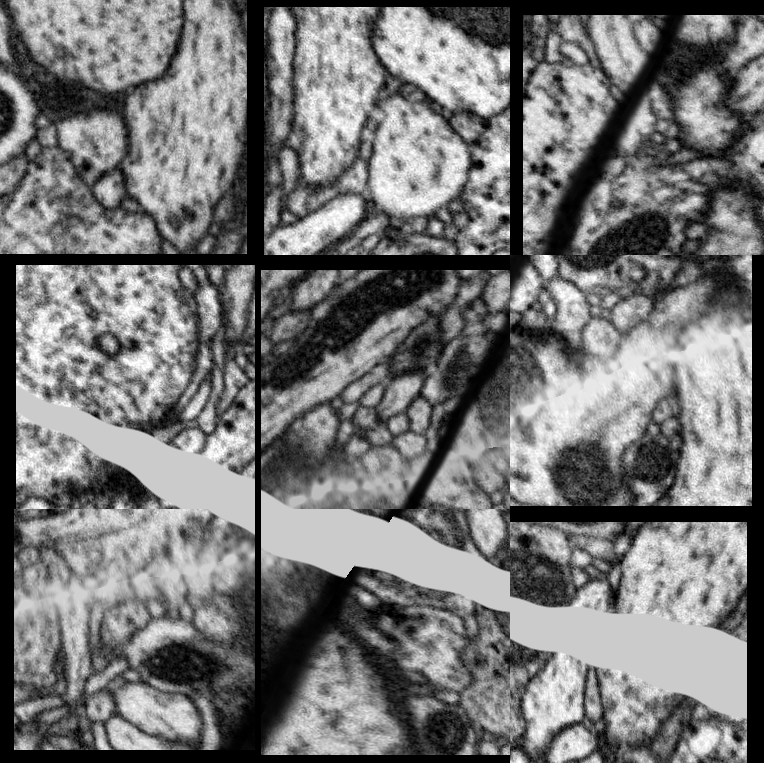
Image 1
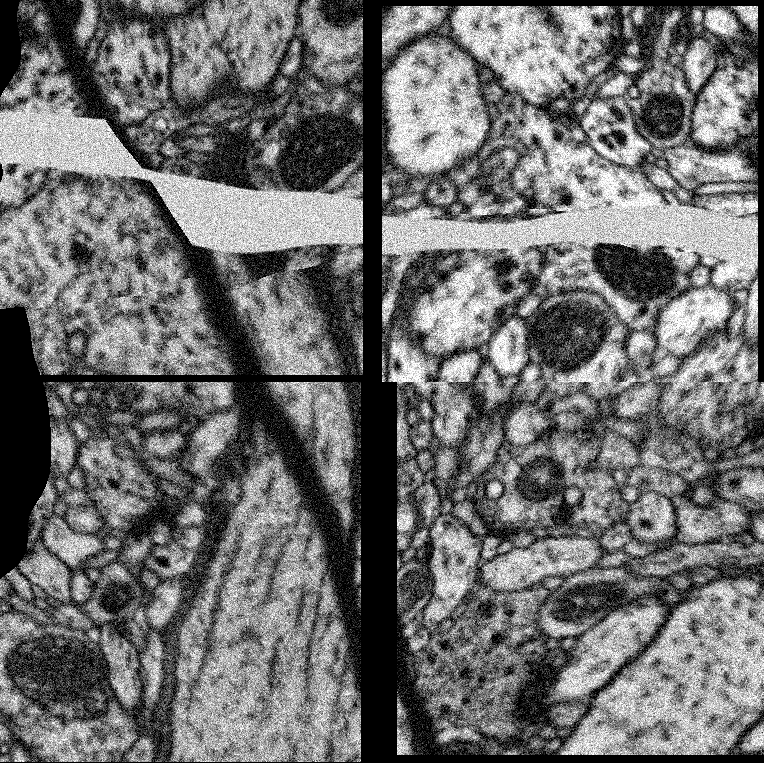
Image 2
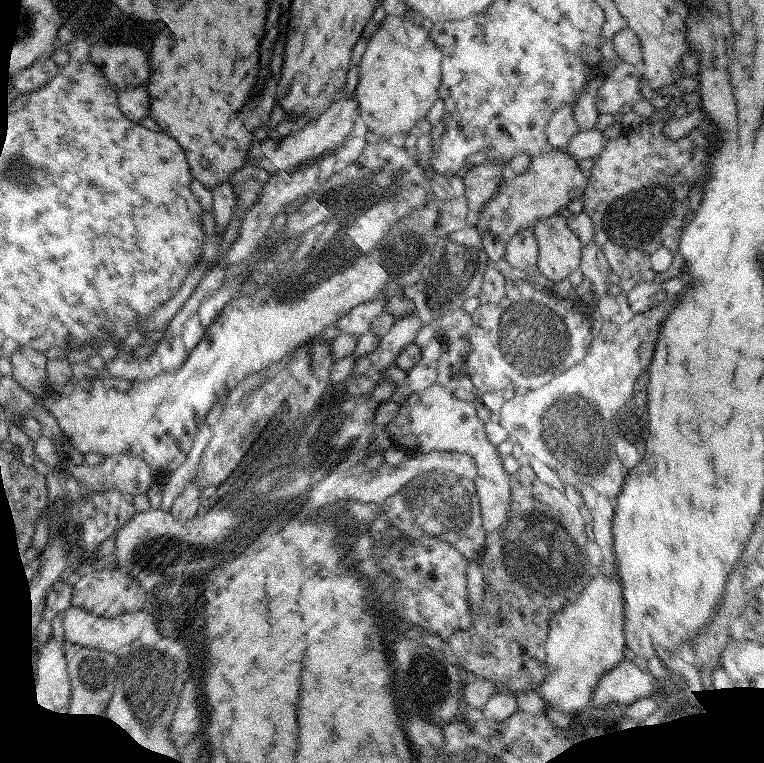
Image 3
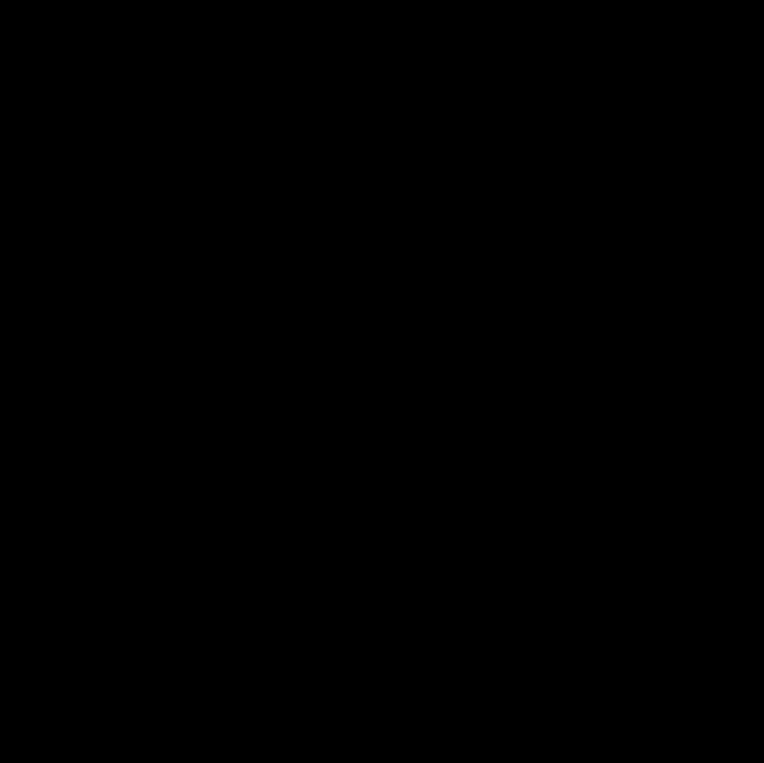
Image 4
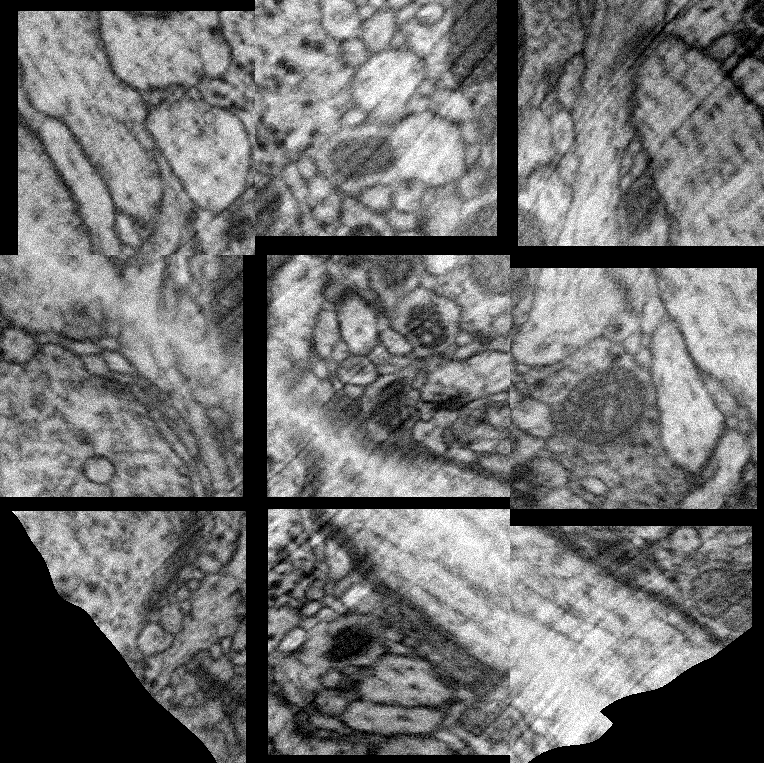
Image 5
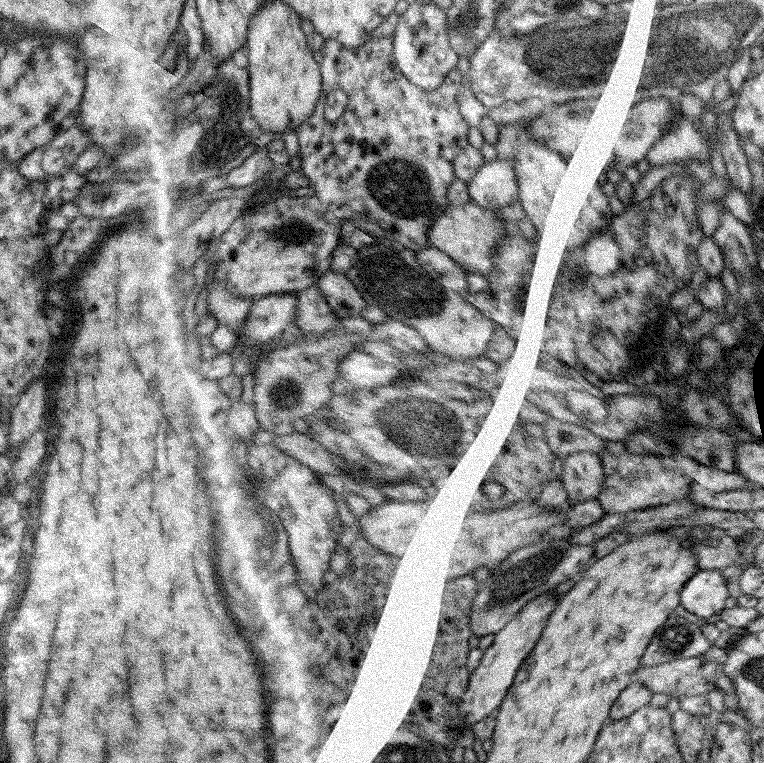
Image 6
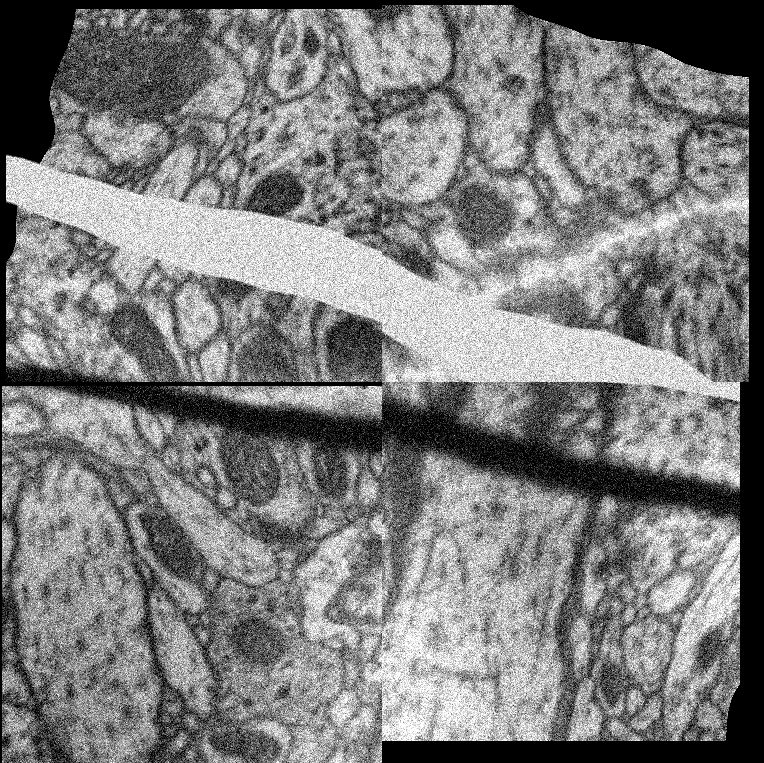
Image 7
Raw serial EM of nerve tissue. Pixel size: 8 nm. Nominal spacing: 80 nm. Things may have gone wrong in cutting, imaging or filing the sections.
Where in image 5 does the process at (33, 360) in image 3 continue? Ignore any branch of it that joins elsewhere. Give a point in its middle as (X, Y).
(153, 637)

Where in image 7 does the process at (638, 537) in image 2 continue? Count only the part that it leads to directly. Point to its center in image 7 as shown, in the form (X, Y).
(150, 429)

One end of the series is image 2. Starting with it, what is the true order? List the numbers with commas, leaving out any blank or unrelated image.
2, 6, 7, 5, 1, 3

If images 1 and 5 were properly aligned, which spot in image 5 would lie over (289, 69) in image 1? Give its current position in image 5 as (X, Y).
(77, 157)

